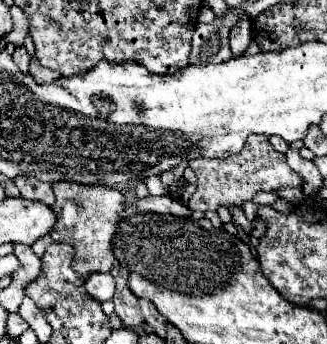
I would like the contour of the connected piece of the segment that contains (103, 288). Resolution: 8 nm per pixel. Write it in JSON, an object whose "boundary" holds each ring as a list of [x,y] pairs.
{"boundary":[[[91,274],[85,282],[85,288],[87,288],[87,294],[91,298],[95,298],[97,302],[105,302],[105,300],[111,300],[113,298],[113,292],[115,292],[115,280],[111,274]]]}

